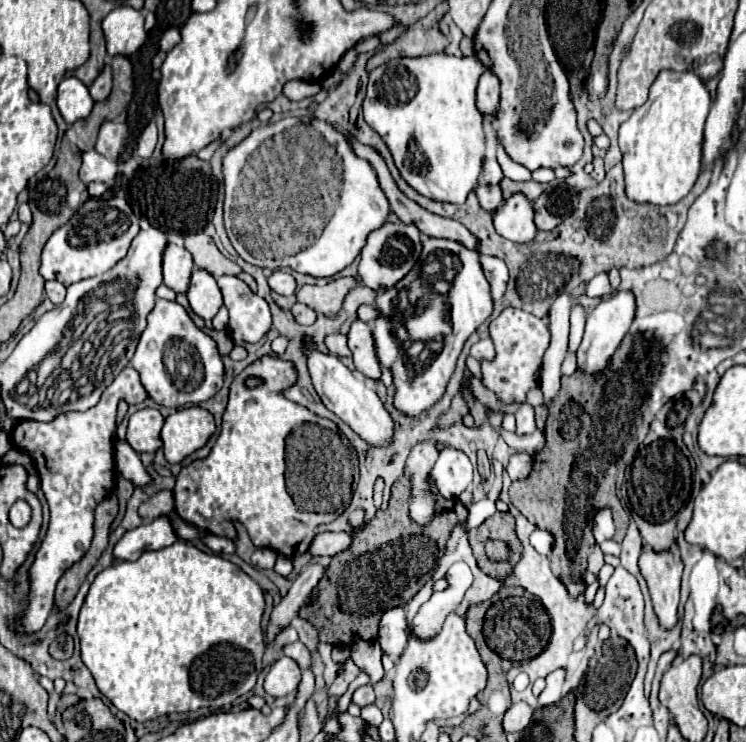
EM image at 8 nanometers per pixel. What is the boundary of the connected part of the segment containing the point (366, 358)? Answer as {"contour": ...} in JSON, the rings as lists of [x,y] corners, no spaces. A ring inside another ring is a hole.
{"contour":[[[356,320],[350,326],[350,332],[348,332],[348,348],[352,350],[356,370],[362,372],[370,380],[380,380],[382,366],[378,362],[372,328],[366,322]]]}

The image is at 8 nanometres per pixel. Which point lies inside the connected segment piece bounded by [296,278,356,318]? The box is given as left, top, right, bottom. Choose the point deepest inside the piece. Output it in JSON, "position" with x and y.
{"position":[327,299]}

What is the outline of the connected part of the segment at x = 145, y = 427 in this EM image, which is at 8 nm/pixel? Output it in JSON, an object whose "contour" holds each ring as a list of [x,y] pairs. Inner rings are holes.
{"contour":[[[144,408],[130,416],[126,442],[138,452],[156,452],[162,446],[160,430],[164,417],[156,408]]]}

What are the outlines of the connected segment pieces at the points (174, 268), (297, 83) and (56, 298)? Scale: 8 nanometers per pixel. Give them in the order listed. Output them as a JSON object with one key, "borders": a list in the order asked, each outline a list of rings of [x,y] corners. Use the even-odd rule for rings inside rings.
{"borders":[[[[168,244],[168,248],[164,250],[164,264],[162,264],[164,284],[172,288],[176,294],[186,294],[192,268],[194,262],[190,252],[176,244]]],[[[290,80],[286,86],[284,86],[284,96],[298,102],[302,98],[310,98],[314,96],[316,92],[320,90],[320,84],[318,82],[306,82],[306,80]]],[[[48,280],[46,282],[46,294],[48,298],[54,302],[54,304],[60,304],[66,296],[66,286],[60,284],[60,282],[54,282],[54,280]]]]}

